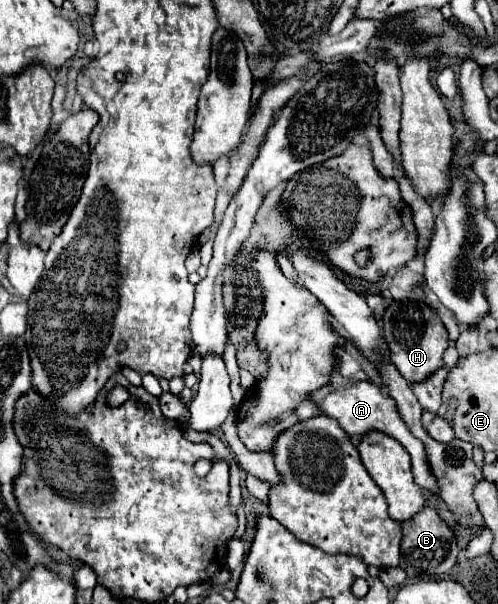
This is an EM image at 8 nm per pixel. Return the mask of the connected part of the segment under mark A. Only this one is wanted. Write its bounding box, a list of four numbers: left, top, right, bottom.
[312,371,438,495]

